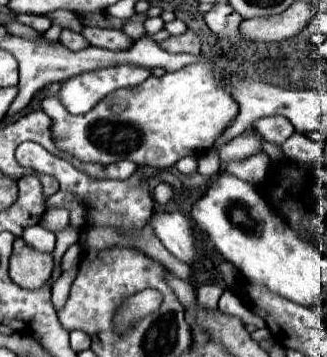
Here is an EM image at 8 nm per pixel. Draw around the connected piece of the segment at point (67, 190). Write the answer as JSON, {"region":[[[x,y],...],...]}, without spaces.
{"region":[[[24,142],[16,150],[16,160],[32,168],[34,172],[44,172],[60,182],[60,190],[46,200],[46,206],[68,206],[70,208],[70,224],[82,228],[84,224],[110,224],[110,226],[128,226],[142,228],[146,220],[154,212],[154,200],[148,192],[148,184],[140,172],[136,172],[128,180],[92,180],[86,174],[78,172],[70,162],[50,154],[36,142]]]}

